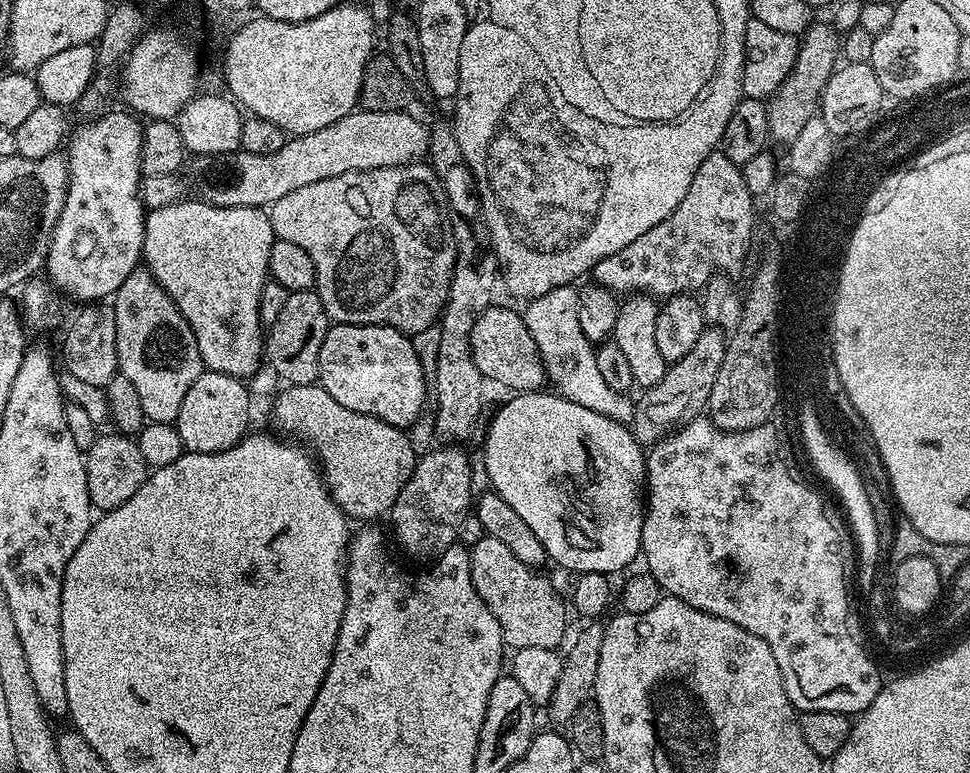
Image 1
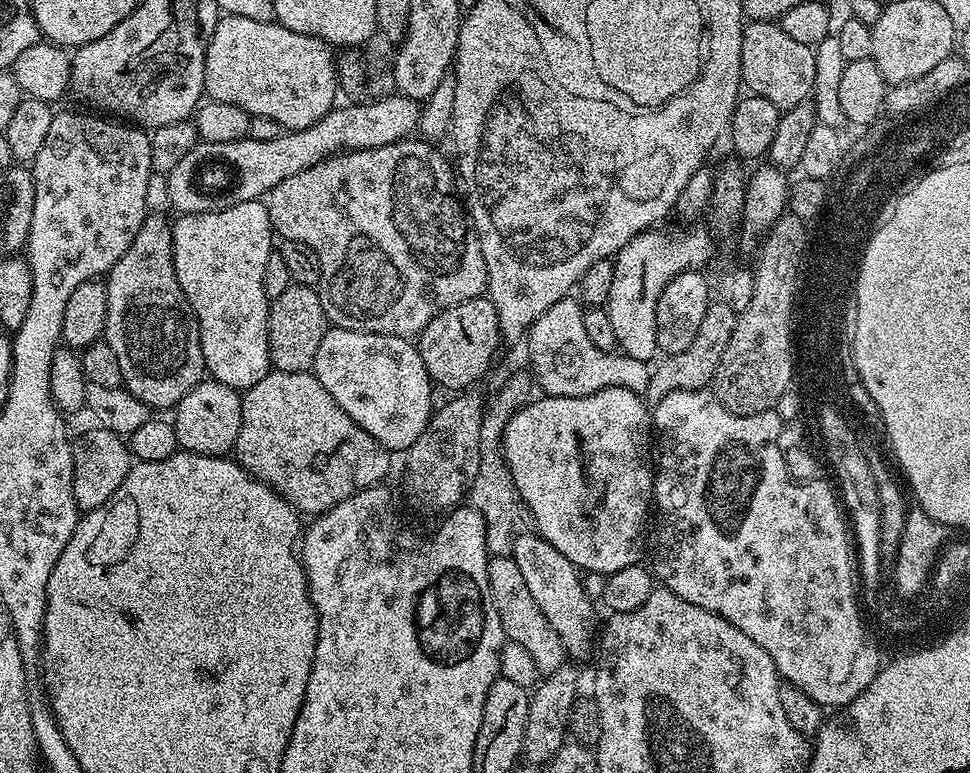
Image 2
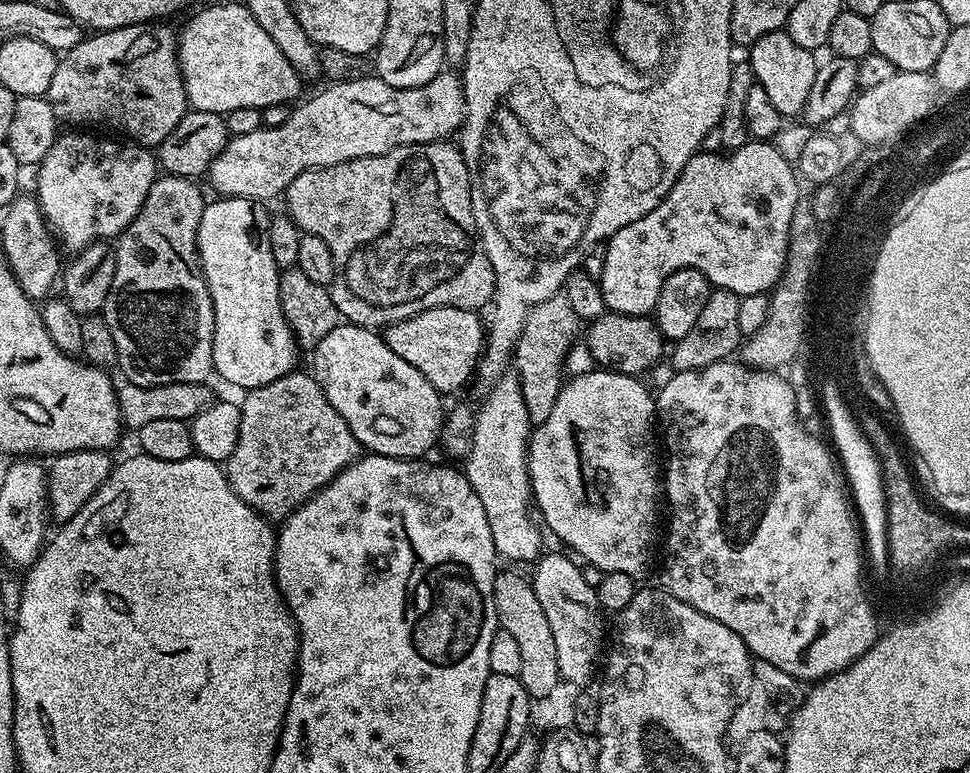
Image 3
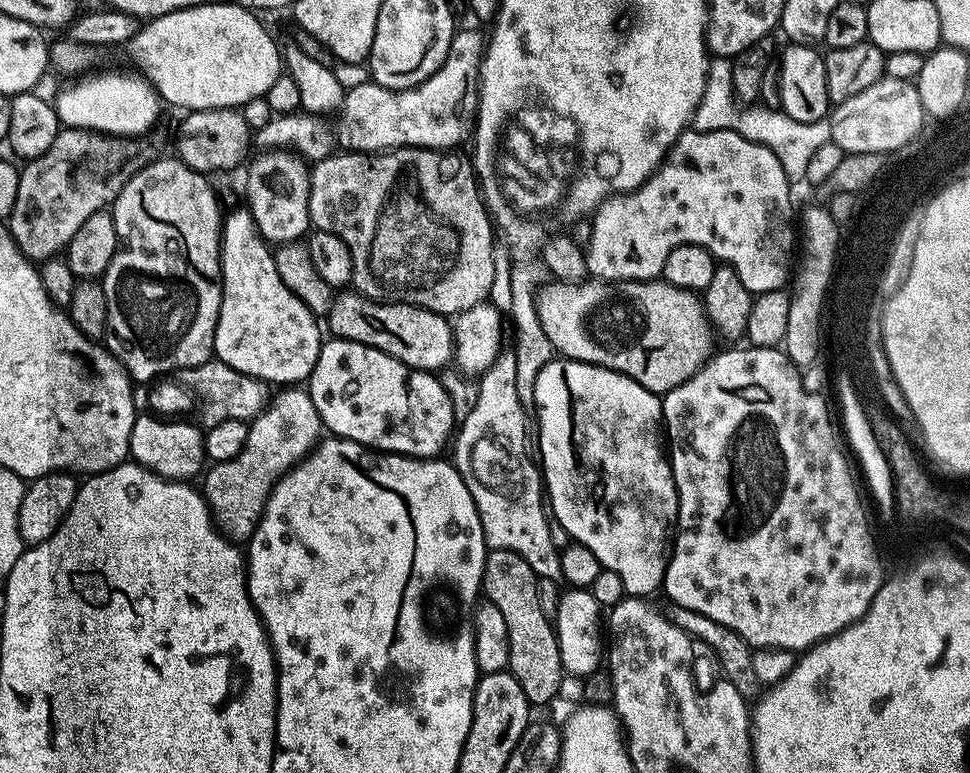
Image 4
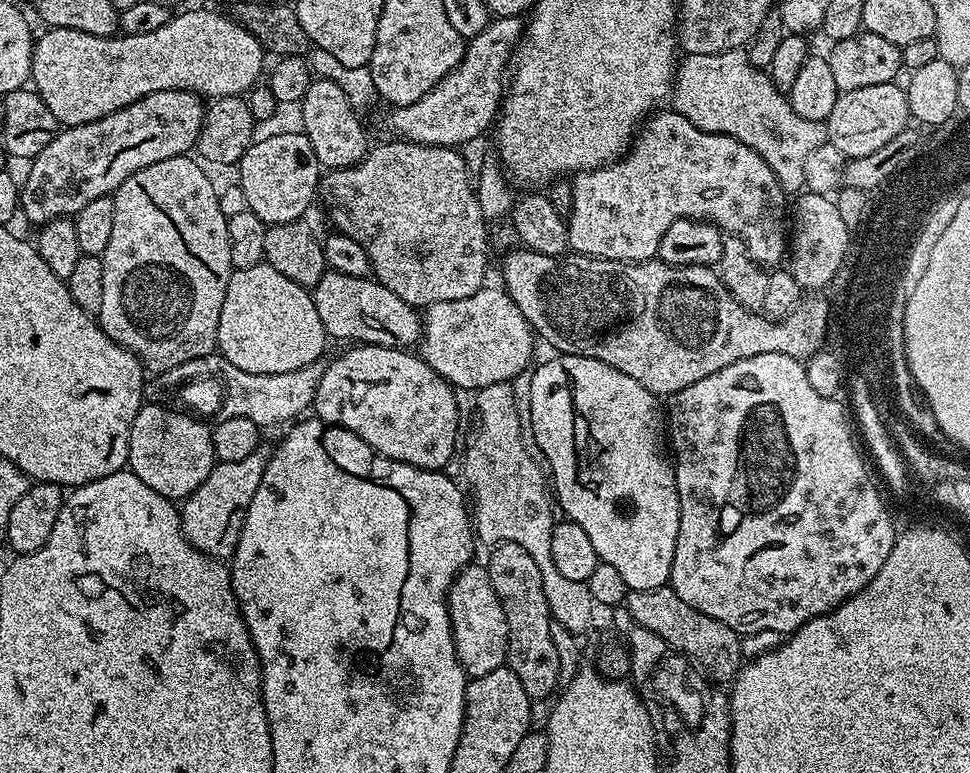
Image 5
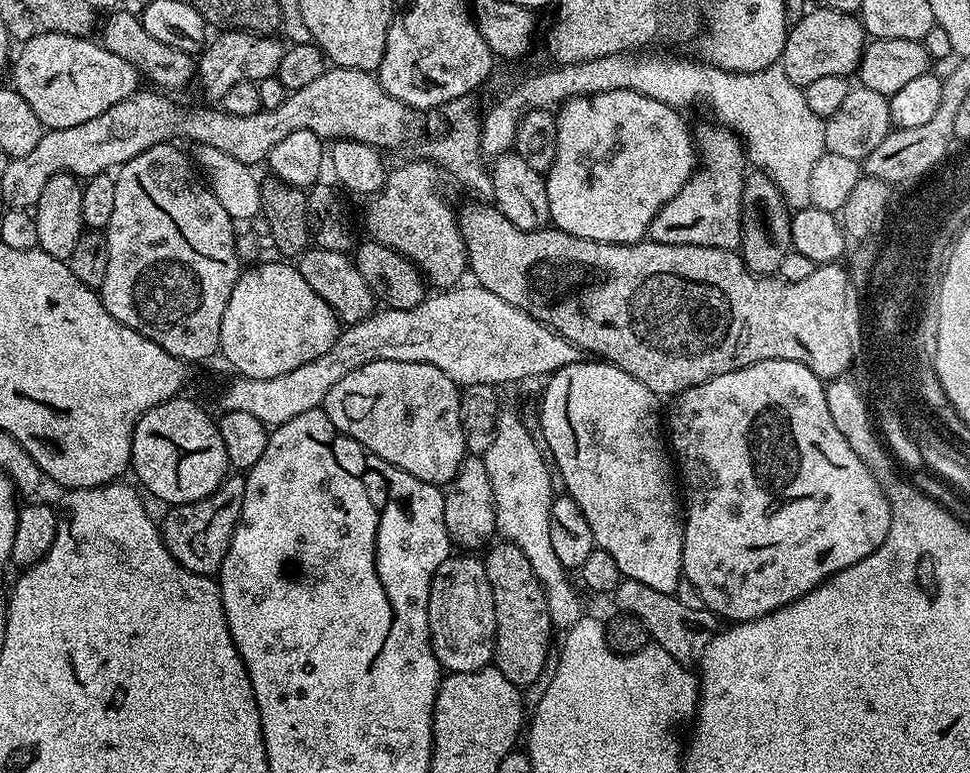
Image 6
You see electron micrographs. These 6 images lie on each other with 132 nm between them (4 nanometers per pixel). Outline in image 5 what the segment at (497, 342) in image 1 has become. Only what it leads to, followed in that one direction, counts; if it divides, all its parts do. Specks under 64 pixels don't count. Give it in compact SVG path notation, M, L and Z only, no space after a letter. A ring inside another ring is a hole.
M326 270L311 289L314 310L322 318L325 337L352 340L357 345L377 344L383 348L411 349L422 339L422 316L411 308L394 290L386 290L375 278L354 278L350 274Z

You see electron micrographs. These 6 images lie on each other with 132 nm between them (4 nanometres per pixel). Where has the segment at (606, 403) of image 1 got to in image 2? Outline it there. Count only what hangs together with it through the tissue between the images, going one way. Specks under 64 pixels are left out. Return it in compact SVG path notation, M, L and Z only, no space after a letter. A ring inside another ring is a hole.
M572 296L560 299L531 325L526 337L531 371L539 389L554 397L584 397L606 388L622 388L645 395L651 367L621 352L598 349L587 335L583 305Z

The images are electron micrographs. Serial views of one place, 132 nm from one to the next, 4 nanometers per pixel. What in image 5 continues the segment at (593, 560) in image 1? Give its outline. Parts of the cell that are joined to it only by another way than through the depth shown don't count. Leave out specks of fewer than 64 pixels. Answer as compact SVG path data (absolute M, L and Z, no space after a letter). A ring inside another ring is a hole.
M553 355L553 360L545 364L537 363L531 373L530 382L530 436L536 439L540 447L539 455L544 455L543 463L548 463L547 471L550 473L550 484L554 489L554 500L565 517L573 520L582 530L586 530L590 537L590 543L599 554L601 561L610 563L622 576L628 590L654 590L665 587L672 579L672 563L674 562L674 546L678 546L678 522L680 521L680 499L678 498L678 486L676 485L676 469L673 457L670 455L669 445L666 443L666 416L662 411L661 401L655 392L646 390L630 374L622 374L622 370L607 365L606 362L595 360L592 357L580 357L570 355Z

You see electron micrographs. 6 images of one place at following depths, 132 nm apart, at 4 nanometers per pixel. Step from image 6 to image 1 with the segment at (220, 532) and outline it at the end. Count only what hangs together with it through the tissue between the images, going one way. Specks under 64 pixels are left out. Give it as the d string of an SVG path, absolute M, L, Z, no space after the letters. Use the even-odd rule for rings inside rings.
M319 383L289 384L281 389L272 404L272 424L277 428L275 431L285 432L280 434L295 438L311 449L333 502L353 521L376 522L379 516L387 517L398 498L400 488L414 470L418 459L418 451L416 452L415 446L412 445L409 433L405 429L390 426L370 414L358 414L358 410L346 410L346 406L330 398L330 394L326 394L326 390L321 388Z

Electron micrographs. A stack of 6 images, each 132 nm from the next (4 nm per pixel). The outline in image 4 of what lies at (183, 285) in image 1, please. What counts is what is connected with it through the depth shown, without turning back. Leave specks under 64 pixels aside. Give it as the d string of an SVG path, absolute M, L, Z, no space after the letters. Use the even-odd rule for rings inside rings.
M248 210L223 217L220 278L224 293L214 334L215 359L272 386L296 386L307 381L318 362L322 343L317 317L278 278L273 249L261 239Z

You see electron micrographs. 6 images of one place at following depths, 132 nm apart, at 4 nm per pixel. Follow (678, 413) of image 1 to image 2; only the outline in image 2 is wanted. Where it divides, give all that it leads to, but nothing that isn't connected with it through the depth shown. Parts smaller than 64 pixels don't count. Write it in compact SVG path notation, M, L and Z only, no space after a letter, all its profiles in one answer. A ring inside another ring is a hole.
M728 302L709 303L706 314L702 317L702 326L698 326L698 335L694 342L690 342L689 348L682 350L682 354L664 356L661 364L651 369L647 395L657 401L674 390L707 389L718 370L718 362L726 350L726 342L730 342L730 334L734 334L736 314Z

